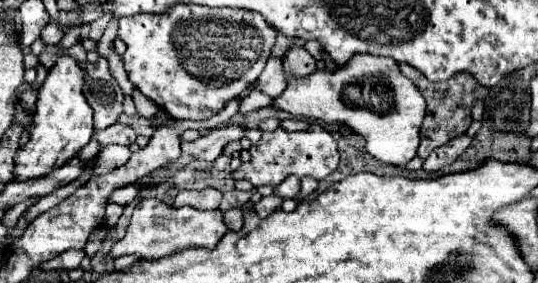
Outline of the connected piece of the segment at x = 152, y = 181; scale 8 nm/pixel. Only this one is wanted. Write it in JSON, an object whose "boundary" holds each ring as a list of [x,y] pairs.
{"boundary":[[[225,126],[225,128],[217,128],[217,130],[209,130],[203,136],[199,136],[195,142],[183,142],[181,144],[181,156],[177,160],[169,160],[165,162],[161,168],[165,170],[159,178],[153,178],[151,174],[143,176],[139,180],[141,188],[155,188],[161,182],[169,180],[171,176],[175,176],[179,170],[183,170],[193,158],[197,160],[207,160],[213,162],[215,158],[221,156],[225,144],[229,144],[231,140],[241,140],[243,136],[243,126]]]}

